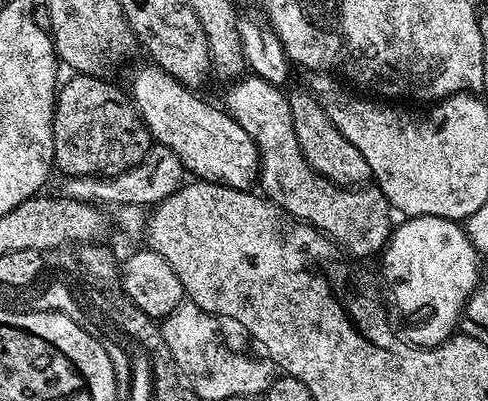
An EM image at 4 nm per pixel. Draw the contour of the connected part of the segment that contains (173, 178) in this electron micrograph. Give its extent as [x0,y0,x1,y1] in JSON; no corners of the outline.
[65,144,184,207]

